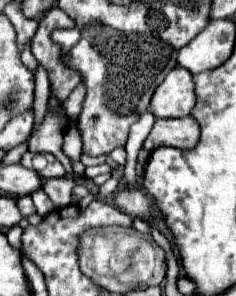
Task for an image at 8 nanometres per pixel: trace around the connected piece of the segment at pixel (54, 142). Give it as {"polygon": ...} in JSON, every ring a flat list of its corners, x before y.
{"polygon":[[46,113,44,123,34,131,34,135,30,137,30,145,28,149,32,153,52,153,58,161,62,161,62,165,66,169,66,173,73,172,71,162,68,163,68,157,62,153,62,119,54,113]]}

